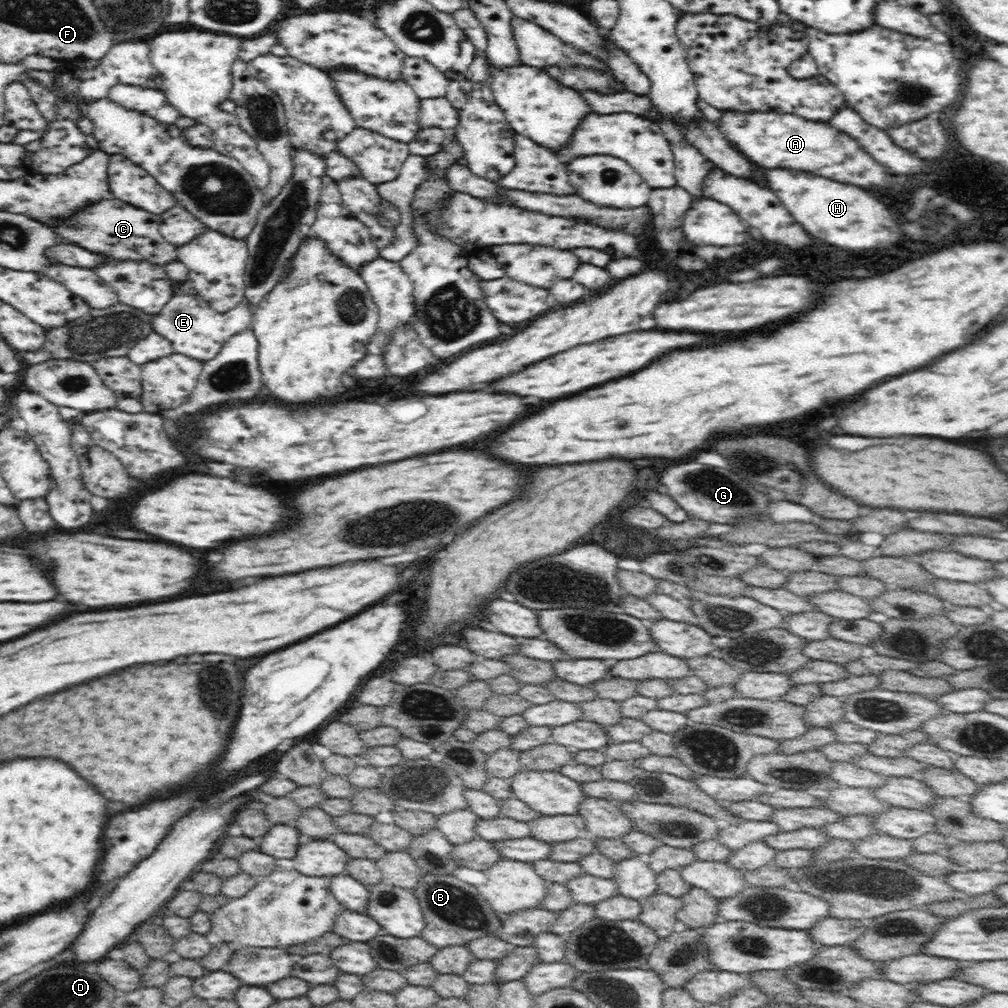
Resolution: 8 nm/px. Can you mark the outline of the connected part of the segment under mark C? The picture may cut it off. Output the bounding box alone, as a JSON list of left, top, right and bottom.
[46,198,177,265]

